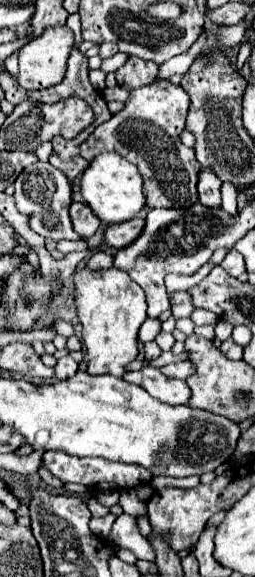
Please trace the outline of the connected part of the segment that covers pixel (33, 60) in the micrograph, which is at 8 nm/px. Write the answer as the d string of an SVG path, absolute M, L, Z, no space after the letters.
M67 26L47 28L43 36L27 42L19 52L19 74L17 74L19 86L23 86L25 90L43 90L59 84L67 70L67 58L71 54L71 46L73 46L73 32Z

